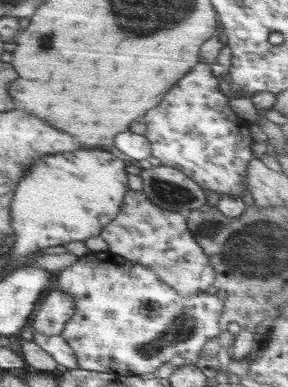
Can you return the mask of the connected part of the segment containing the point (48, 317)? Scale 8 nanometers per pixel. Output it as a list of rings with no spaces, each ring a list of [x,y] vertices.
[[[54,281],[52,288],[46,292],[35,319],[30,322],[31,333],[47,336],[59,336],[64,331],[66,322],[72,317],[74,303],[64,292],[59,290]]]

